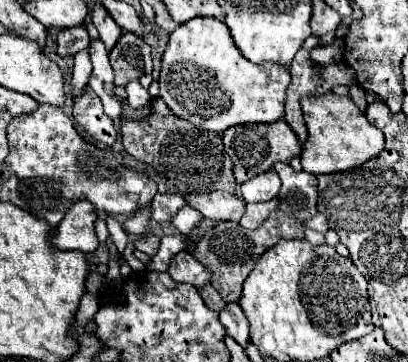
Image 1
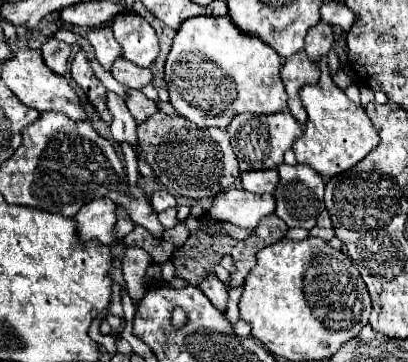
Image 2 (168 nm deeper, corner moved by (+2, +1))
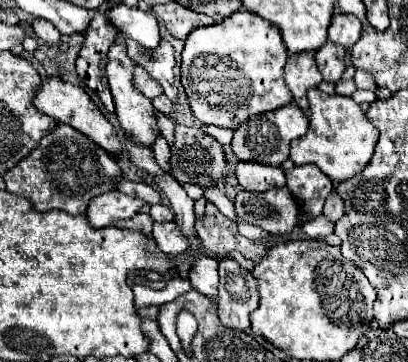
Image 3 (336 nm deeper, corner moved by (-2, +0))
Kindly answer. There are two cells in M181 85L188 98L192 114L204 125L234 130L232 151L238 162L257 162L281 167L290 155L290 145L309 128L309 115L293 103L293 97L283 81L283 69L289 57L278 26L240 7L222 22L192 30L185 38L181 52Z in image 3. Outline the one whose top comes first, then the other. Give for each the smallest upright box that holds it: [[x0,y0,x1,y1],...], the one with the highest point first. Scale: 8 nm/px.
[[181,7,293,130],[232,103,309,167]]

